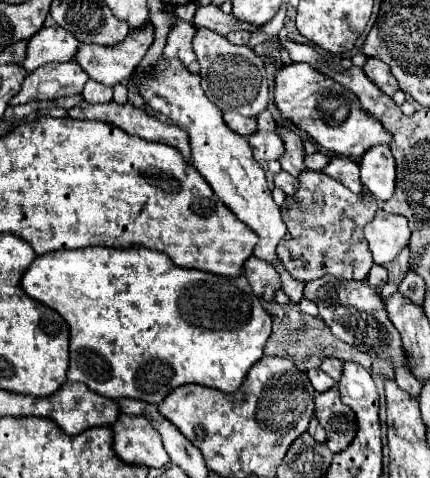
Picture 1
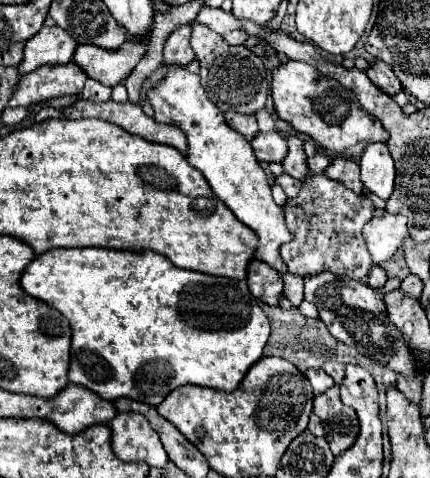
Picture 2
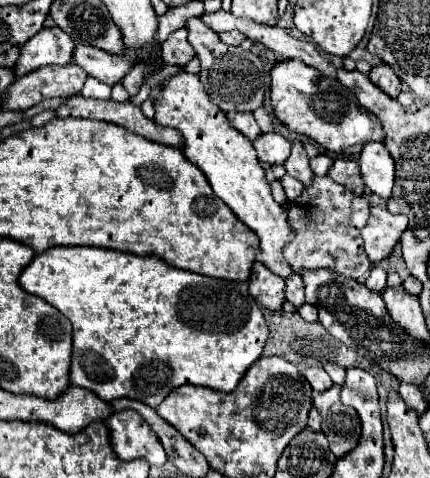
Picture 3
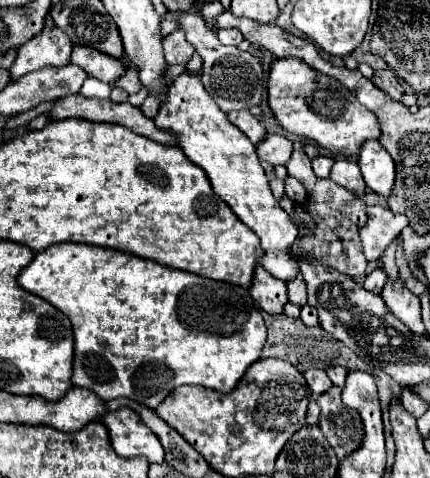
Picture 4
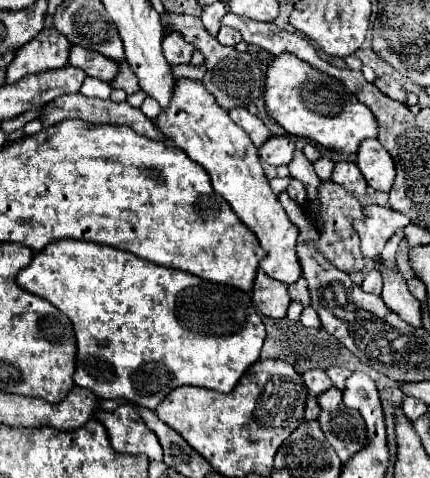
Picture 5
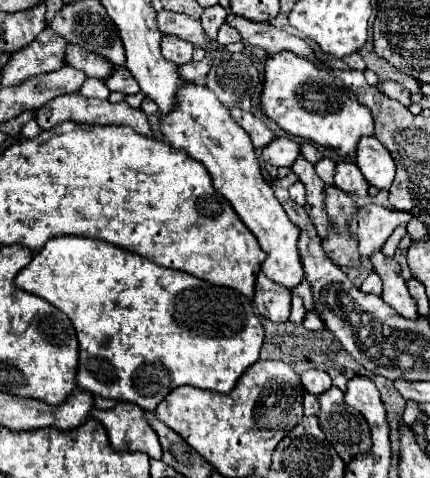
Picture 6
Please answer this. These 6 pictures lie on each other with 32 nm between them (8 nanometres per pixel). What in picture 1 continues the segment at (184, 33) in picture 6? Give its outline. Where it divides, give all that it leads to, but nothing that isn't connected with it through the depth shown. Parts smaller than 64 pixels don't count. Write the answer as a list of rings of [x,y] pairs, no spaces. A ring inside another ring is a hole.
[[[196,28],[192,48],[202,60],[200,76],[206,96],[222,110],[234,110],[242,116],[256,118],[268,104],[268,78],[262,58],[248,46],[232,46],[224,36],[208,32],[206,28]]]

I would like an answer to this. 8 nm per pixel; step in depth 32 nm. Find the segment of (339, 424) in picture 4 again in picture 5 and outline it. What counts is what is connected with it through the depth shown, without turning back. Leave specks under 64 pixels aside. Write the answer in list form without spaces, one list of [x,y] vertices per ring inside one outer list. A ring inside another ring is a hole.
[[[330,388],[328,392],[320,394],[318,404],[322,408],[318,416],[322,432],[338,452],[340,460],[350,460],[366,446],[368,434],[364,418],[358,410],[352,410],[342,402],[342,392],[338,388]]]

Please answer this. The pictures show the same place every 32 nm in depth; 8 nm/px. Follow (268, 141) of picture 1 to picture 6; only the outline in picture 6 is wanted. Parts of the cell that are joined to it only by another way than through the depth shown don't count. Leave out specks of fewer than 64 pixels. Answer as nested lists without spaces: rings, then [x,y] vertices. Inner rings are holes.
[[[274,138],[264,150],[260,150],[260,158],[276,168],[290,168],[296,162],[296,156],[300,156],[300,144],[290,138]]]

